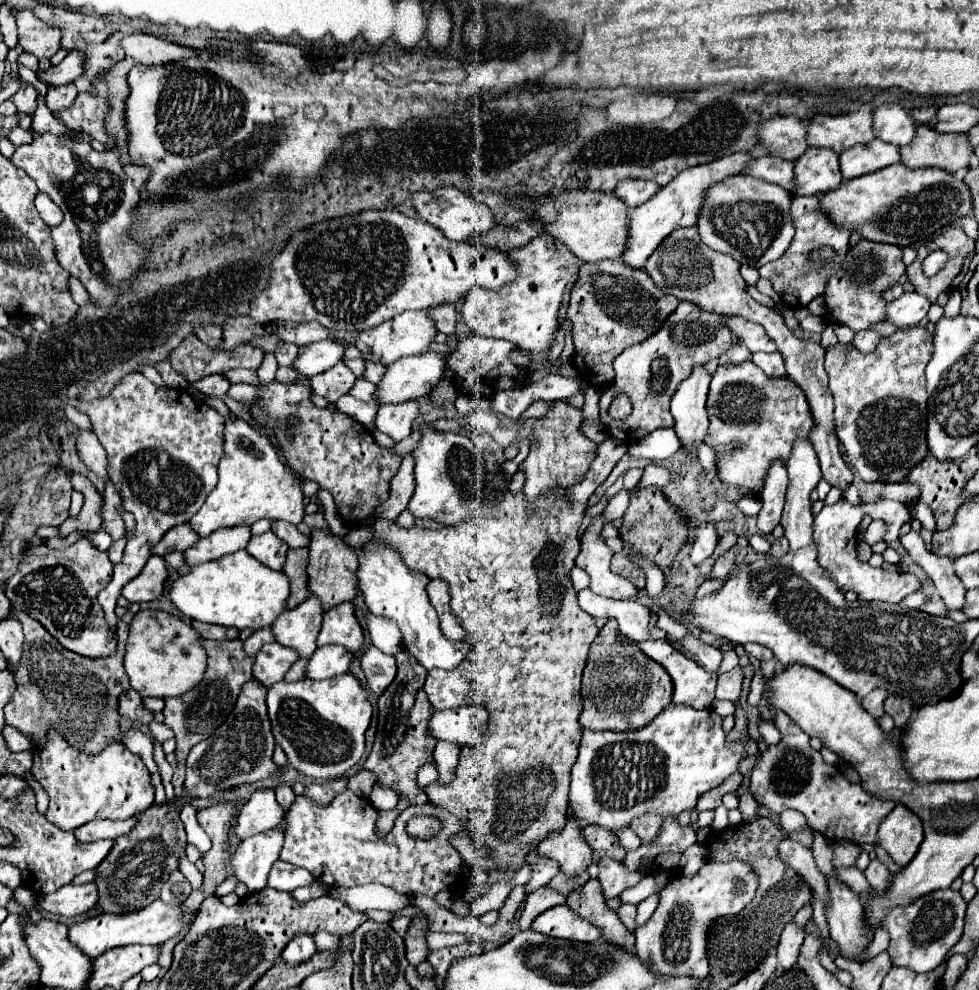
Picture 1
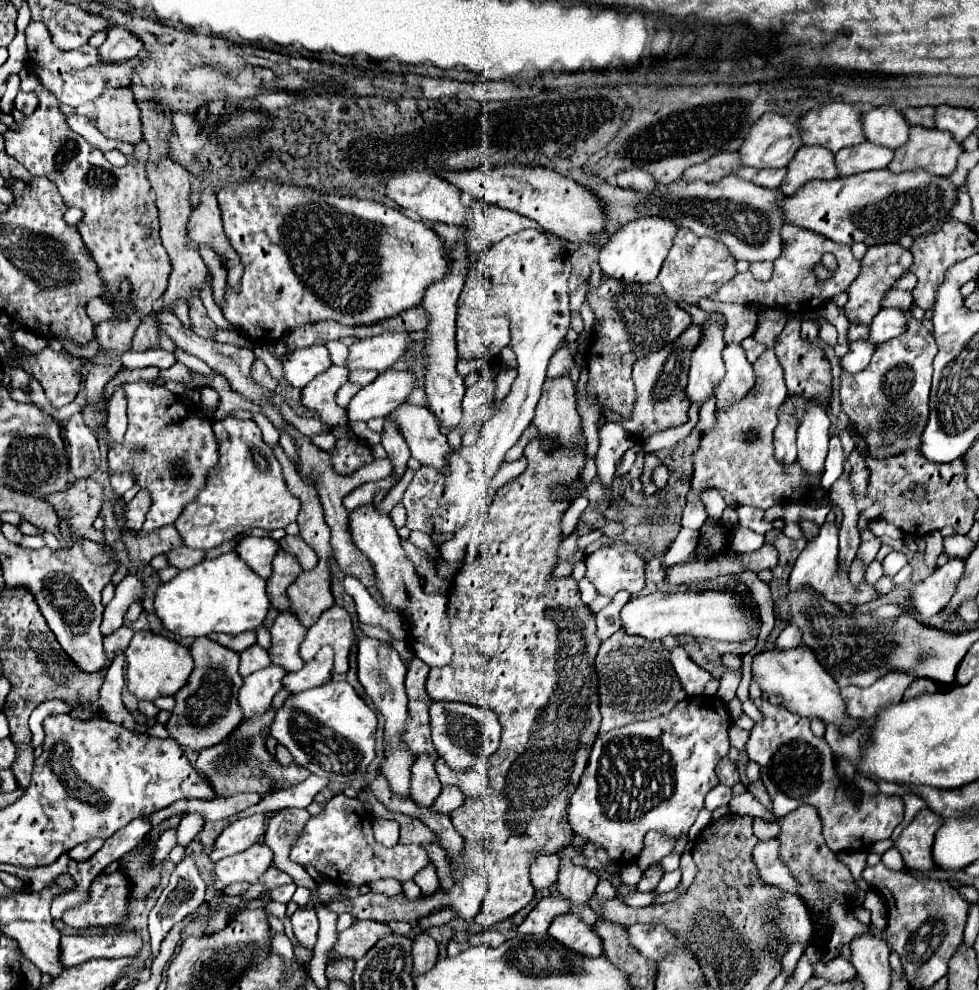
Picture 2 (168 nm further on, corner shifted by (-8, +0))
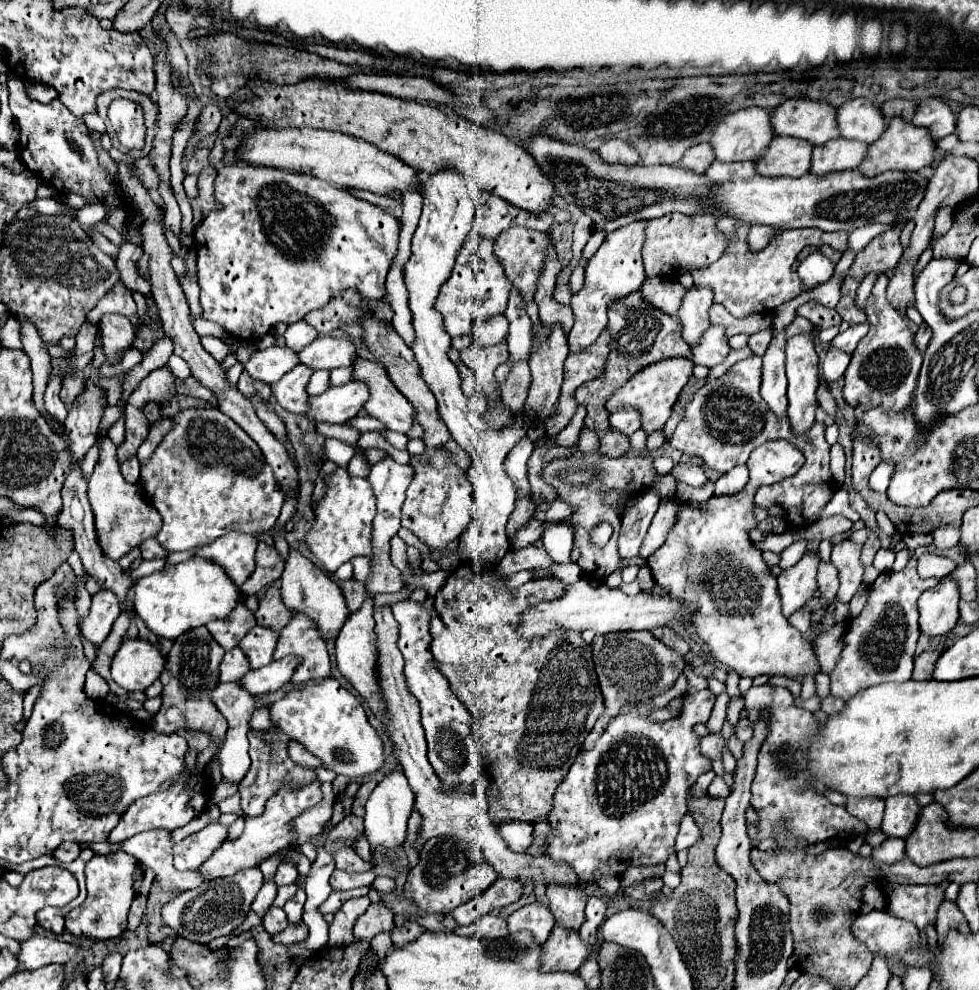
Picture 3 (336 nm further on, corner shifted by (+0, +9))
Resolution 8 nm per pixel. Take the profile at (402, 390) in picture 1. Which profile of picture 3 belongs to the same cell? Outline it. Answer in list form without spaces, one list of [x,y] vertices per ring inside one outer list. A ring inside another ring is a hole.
[[[347,382],[343,386],[335,386],[325,390],[319,396],[311,396],[307,418],[309,422],[321,424],[345,424],[347,420],[355,418],[357,412],[363,408],[365,400],[369,398],[369,390],[361,382]]]

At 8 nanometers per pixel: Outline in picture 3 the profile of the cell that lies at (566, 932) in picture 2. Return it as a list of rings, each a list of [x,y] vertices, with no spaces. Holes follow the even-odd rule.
[[[555,926],[547,942],[543,944],[541,970],[543,972],[575,972],[587,956],[587,944],[579,938],[577,932]]]

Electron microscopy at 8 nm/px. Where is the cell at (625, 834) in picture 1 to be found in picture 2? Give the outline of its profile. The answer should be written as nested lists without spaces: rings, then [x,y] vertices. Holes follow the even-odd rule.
[[[655,863],[655,867],[647,867],[647,871],[643,873],[643,877],[637,885],[637,891],[653,891],[657,887],[661,875],[663,875],[663,869],[659,863]]]

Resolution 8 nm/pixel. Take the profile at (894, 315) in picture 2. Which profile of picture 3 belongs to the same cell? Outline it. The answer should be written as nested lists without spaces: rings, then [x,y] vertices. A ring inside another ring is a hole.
[[[869,322],[851,326],[851,328],[847,328],[845,332],[839,332],[839,334],[829,342],[829,346],[835,348],[835,350],[853,354],[853,350],[857,348],[857,342],[859,342],[867,332],[869,332]]]

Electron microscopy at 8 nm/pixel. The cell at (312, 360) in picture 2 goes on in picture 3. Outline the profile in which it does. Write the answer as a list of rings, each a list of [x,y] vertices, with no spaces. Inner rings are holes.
[[[273,346],[273,348],[267,348],[267,350],[253,352],[251,358],[247,360],[247,364],[243,366],[243,370],[253,380],[261,380],[265,384],[273,384],[287,370],[291,370],[293,366],[297,366],[297,352],[293,352],[291,348]]]

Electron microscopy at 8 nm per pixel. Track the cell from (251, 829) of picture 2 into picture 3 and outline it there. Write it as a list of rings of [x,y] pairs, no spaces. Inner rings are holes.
[[[221,822],[209,824],[203,830],[189,834],[185,840],[173,844],[173,866],[177,870],[197,870],[213,850],[227,838],[227,826]]]

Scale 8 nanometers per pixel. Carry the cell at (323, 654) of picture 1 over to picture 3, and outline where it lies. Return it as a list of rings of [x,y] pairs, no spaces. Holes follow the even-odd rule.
[[[285,656],[285,658],[275,660],[275,662],[259,668],[259,670],[249,670],[239,680],[239,686],[243,690],[247,690],[251,696],[275,692],[289,682],[289,678],[293,676],[293,672],[297,668],[297,662],[299,662],[297,656]]]

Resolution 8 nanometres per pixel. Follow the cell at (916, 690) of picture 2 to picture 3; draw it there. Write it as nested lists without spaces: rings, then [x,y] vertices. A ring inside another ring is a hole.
[[[939,646],[935,650],[927,650],[915,658],[915,670],[913,670],[913,680],[929,680],[931,672],[935,668],[937,658],[947,650],[947,646]]]

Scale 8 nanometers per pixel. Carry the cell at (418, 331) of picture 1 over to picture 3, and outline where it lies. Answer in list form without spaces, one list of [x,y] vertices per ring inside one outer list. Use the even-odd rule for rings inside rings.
[[[321,336],[299,352],[299,364],[311,366],[313,370],[333,370],[337,366],[351,366],[355,360],[355,346],[347,336]]]

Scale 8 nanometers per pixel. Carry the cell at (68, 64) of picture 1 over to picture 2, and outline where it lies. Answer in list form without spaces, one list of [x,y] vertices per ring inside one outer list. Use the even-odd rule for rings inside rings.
[[[113,27],[107,31],[107,39],[103,41],[103,45],[97,47],[97,55],[99,55],[99,61],[103,63],[123,63],[135,57],[139,49],[141,49],[139,39],[127,33],[127,29],[123,31],[119,27]]]

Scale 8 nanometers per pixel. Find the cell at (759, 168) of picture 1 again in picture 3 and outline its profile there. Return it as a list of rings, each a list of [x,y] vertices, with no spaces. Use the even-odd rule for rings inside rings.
[[[715,160],[705,176],[709,176],[713,182],[725,182],[725,180],[735,180],[735,178],[751,178],[755,176],[757,170],[755,170],[755,162],[719,162]]]

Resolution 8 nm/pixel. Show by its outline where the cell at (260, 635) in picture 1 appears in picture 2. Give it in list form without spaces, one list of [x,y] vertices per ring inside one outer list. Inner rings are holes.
[[[255,643],[255,645],[251,645],[249,649],[245,649],[245,651],[241,653],[239,673],[241,673],[243,677],[247,677],[247,675],[251,675],[251,673],[253,673],[253,671],[257,671],[257,669],[267,667],[269,663],[271,663],[269,653],[267,653],[263,647],[259,647],[259,645]]]

